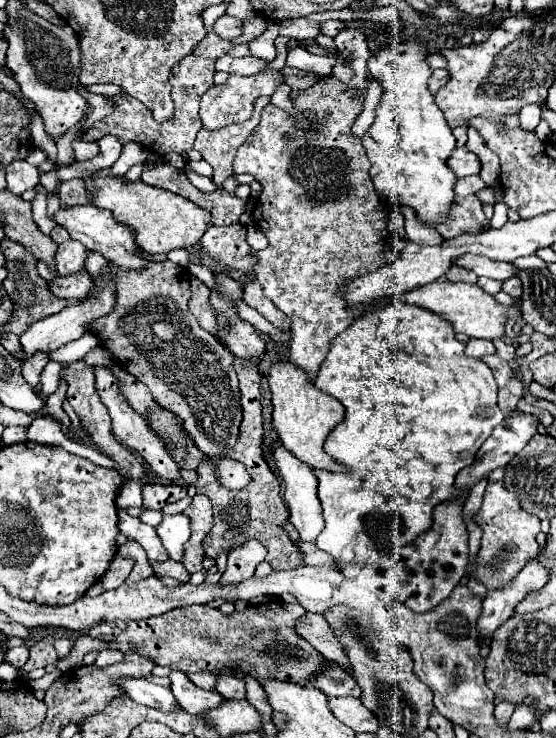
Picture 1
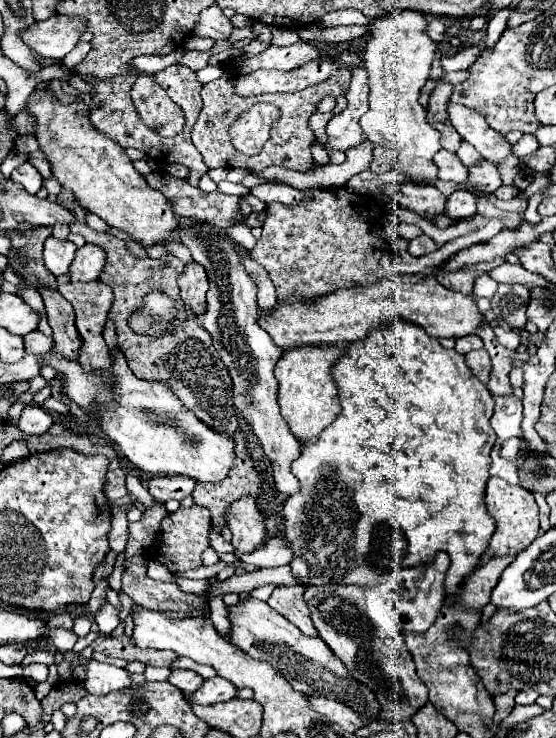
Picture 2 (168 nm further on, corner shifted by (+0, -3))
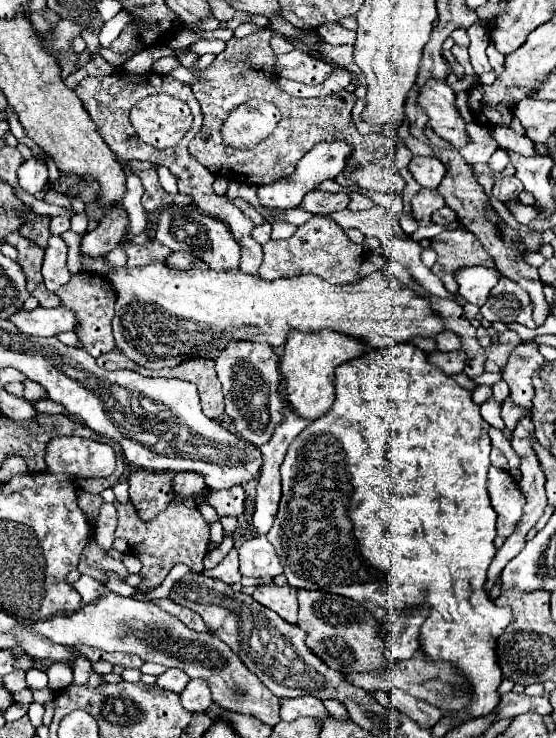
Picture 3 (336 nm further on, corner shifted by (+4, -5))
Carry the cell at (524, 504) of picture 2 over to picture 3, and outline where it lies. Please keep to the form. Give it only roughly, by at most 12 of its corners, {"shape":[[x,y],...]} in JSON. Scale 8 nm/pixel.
{"shape":[[489,466],[497,536],[523,516],[523,492],[507,470]]}

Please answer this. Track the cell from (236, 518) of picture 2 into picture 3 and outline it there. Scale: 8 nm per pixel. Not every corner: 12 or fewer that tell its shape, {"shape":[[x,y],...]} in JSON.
{"shape":[[243,488],[205,490],[219,516],[243,514]]}

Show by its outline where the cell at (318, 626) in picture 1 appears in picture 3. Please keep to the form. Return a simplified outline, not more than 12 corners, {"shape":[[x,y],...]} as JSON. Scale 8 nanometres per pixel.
{"shape":[[275,584],[257,586],[253,600],[297,622],[297,590]]}

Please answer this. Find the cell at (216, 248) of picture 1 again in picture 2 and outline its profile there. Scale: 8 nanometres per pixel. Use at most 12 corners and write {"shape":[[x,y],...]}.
{"shape":[[247,224],[227,228],[229,240],[253,250],[257,240]]}

